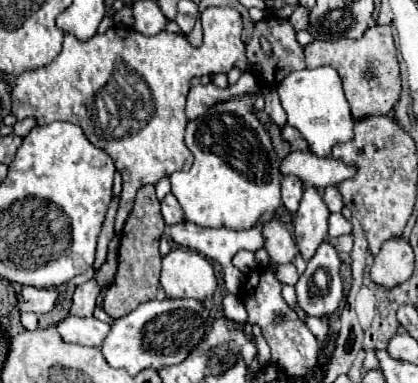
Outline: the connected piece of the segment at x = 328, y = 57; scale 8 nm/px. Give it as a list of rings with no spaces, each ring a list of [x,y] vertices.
[[[373,26],[359,40],[315,40],[305,46],[305,58],[307,68],[327,64],[339,72],[353,118],[365,118],[369,114],[389,114],[393,110],[401,92],[401,76],[391,26]]]

